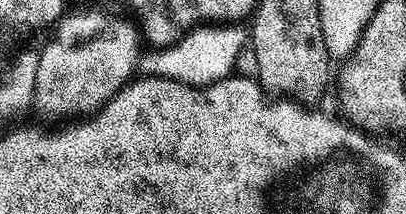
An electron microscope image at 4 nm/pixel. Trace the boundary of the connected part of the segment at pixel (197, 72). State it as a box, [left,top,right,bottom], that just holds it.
[144,25,248,86]

